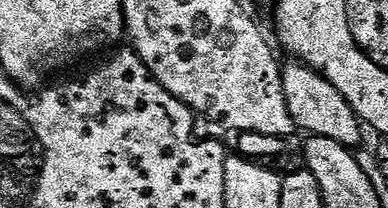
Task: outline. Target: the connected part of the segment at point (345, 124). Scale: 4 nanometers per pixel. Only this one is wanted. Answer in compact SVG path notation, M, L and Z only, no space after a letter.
M299 62L285 63L282 68L282 86L286 106L294 118L297 129L304 134L313 136L329 136L334 142L344 144L347 148L355 149L360 140L362 121L356 115L350 102L335 88L325 76L315 72L313 68Z

